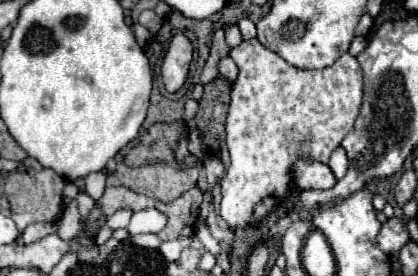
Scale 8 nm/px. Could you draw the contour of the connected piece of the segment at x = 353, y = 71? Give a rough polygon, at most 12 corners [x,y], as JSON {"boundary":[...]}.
{"boundary":[[257,39],[231,49],[231,231],[287,197],[299,159],[353,131],[351,53],[297,69]]}

